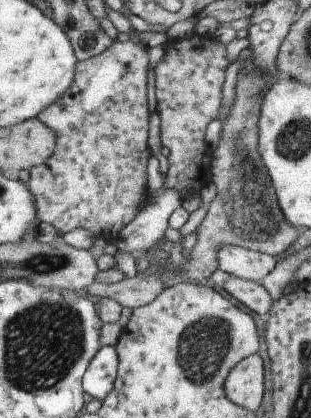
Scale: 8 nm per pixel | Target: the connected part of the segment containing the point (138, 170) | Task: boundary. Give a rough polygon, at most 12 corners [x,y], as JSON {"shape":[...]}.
{"shape":[[147,48],[75,61],[34,117],[37,221],[112,243],[147,199]]}

